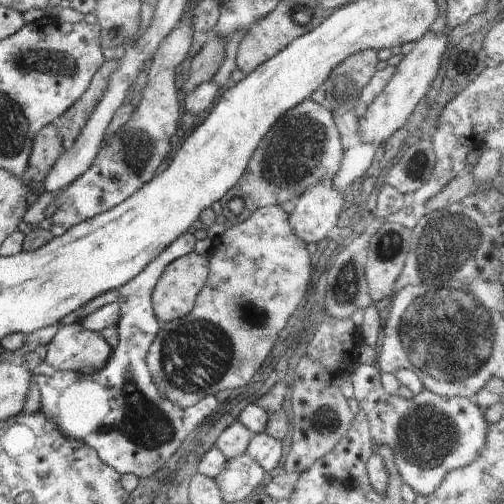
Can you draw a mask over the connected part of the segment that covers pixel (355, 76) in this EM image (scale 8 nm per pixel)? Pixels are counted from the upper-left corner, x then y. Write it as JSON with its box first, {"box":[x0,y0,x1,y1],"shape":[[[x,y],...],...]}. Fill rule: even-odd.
{"box":[316,48,385,113],"shape":[[[368,48],[368,50],[358,50],[344,58],[336,68],[330,72],[327,80],[324,80],[316,90],[322,92],[325,101],[324,105],[329,109],[334,109],[339,113],[348,111],[350,104],[357,100],[363,86],[372,78],[377,71],[378,52],[385,48]],[[344,92],[348,98],[344,100]],[[338,98],[338,100],[334,100]]]}

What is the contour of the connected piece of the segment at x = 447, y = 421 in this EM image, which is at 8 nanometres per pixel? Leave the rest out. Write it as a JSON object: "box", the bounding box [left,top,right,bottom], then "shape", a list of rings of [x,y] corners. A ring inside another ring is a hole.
{"box":[350,364,488,496],"shape":[[[359,364],[350,377],[354,383],[354,398],[368,418],[374,444],[387,445],[392,450],[400,477],[417,495],[430,496],[449,471],[471,464],[485,445],[488,423],[482,414],[483,410],[474,402],[464,397],[440,397],[425,388],[409,400],[387,394],[382,389],[381,374],[376,365]]]}

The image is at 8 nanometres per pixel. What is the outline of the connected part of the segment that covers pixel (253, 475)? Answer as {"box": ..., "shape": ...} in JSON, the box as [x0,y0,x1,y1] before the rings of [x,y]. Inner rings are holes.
{"box":[215,453,266,503],"shape":[[[245,453],[228,461],[215,482],[222,498],[235,503],[255,493],[265,478],[266,472]]]}

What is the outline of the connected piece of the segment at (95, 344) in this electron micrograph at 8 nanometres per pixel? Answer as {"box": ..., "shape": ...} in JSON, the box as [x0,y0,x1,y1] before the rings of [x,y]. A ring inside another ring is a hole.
{"box":[45,322,112,375],"shape":[[[80,322],[69,326],[63,323],[53,340],[47,344],[45,362],[58,371],[71,371],[78,372],[80,375],[88,375],[103,370],[112,352],[112,348],[100,333],[84,329]]]}

